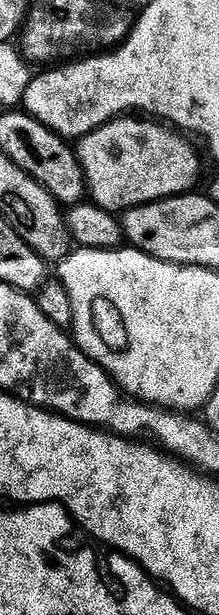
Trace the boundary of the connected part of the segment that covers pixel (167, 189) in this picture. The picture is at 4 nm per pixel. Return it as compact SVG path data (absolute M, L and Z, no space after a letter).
M120 116L114 118L112 122L107 122L101 128L97 128L92 134L87 134L81 139L77 146L79 155L79 163L83 166L83 181L85 183L86 193L89 195L90 201L108 213L119 216L124 212L133 209L135 206L143 206L146 202L160 202L163 198L174 198L177 194L188 193L192 189L191 186L195 182L195 177L199 174L199 158L195 155L194 150L187 144L186 140L180 136L174 129L166 130L163 126L158 126L155 122L142 122L139 118L131 118L135 116Z

